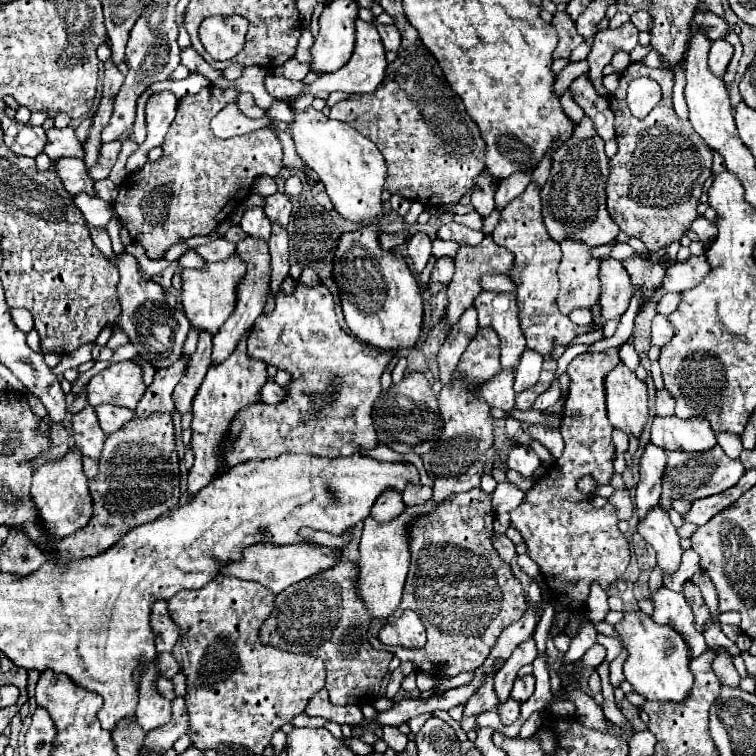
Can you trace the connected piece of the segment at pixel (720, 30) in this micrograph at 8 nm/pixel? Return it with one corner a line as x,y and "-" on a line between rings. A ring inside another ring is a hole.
696,11
694,23
696,23
696,25
706,33
706,37
712,39
712,41
722,39
722,37
726,35
726,31
728,31
726,21
724,21
722,17
716,17
716,15
710,13
710,11

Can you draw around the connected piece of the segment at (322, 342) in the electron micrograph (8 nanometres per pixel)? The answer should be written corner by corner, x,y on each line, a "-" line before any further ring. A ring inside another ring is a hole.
298,283
290,295
278,293
274,311
262,313
248,335
248,355
290,371
294,381
282,405
260,403
238,413
224,455
228,467
250,459
274,459
288,452
337,458
359,453
360,447
376,447
372,405
382,391
380,375
392,353
382,353
382,349
360,343
354,335
342,331
332,293
324,283
316,287
-
276,407
294,409
286,409
280,417

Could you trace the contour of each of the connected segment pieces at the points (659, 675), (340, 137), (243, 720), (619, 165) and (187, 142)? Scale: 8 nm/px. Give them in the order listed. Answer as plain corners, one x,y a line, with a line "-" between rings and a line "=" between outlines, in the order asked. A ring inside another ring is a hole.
642,611
624,613
624,619
616,623
614,629
618,631
620,643
628,653
624,661
626,681
636,693
644,695
648,701
682,701
688,697
694,685
694,675
688,669
690,655
686,643
674,629
668,625
658,625
=
314,107
302,113
294,113
292,139
298,155
310,169
318,173
318,179
326,185
326,193
334,203
334,209
352,223
366,223
384,215
382,191
386,183
386,161
378,147
362,137
356,129
342,121
332,121
=
216,575
210,585
202,589
182,589
182,593
168,599
168,613
180,627
180,639
172,653
188,679
186,701
190,709
190,731
196,733
192,735
196,747
210,749
218,743
236,743
254,753
262,753
272,735
284,723
290,723
294,715
302,713
312,693
324,687
326,669
318,657
276,651
274,647
262,645
258,639
260,625
274,609
274,597
276,595
260,583
=
632,63
622,73
620,87
610,95
610,109
616,117
614,127
616,127
618,151
614,157
610,157
610,175
606,181
608,213
628,237
636,237
636,239
644,241
644,245
648,247
650,253
658,253
664,247
678,243
684,237
684,231
688,231
690,223
698,217
696,207
698,207
698,199
702,195
702,185
712,175
712,149
704,143
704,139
698,133
694,133
690,121
684,121
674,113
672,85
674,85
672,71
652,71
644,63
-
644,75
658,81
658,85
662,87
662,101
648,113
648,117
636,119
628,109
626,89
632,79
644,77
=
208,85
196,95
186,95
178,101
178,113
172,121
166,139
162,143
162,157
158,161
148,161
140,171
130,173
126,181
122,181
118,197
114,201
114,209
118,213
120,223
128,229
136,243
140,243
148,257
160,259
162,253
172,247
174,243
194,237
194,235
208,235
214,231
222,221
226,221
234,207
250,195
252,183
260,175
276,177
282,169
282,143
274,129
258,129
240,137
232,139
218,139
210,131
210,119
224,109
228,103
238,101
236,89
220,89
218,85

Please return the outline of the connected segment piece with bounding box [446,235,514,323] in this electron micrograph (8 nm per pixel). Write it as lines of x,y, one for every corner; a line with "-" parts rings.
486,235
484,241
482,241
482,245
476,245
474,249
462,249
462,247
460,247
458,253
456,253
456,257
454,257
454,263
456,263
456,273
454,273
454,277
452,277
450,285
448,285
448,307
446,307
446,309
448,309
448,319
450,319
450,323
456,323
458,317
460,317
468,307
472,307
476,295
482,291
482,285
480,285
480,277
482,277
482,275
494,275
494,273
510,275
510,273
512,273
514,255
512,255
508,249
496,245
496,243
492,241
492,237

